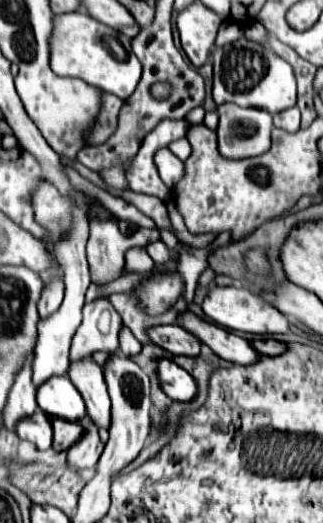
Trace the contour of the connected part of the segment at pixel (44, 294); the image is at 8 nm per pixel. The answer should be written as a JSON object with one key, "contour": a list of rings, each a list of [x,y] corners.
{"contour":[[[53,276],[49,282],[45,282],[45,290],[41,290],[41,298],[37,304],[39,316],[47,318],[53,314],[63,302],[63,282],[59,276]]]}

